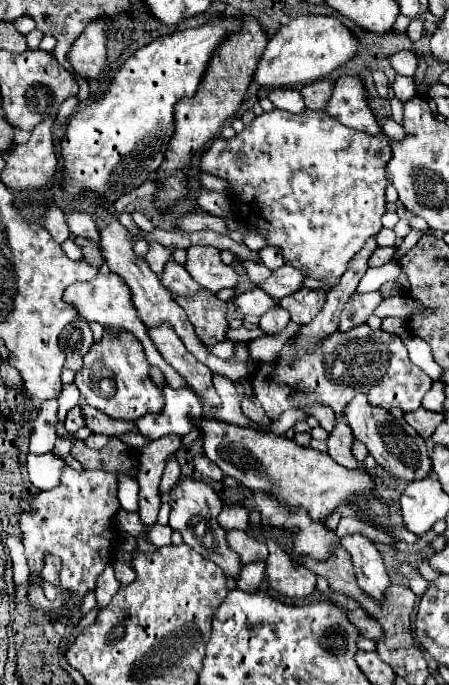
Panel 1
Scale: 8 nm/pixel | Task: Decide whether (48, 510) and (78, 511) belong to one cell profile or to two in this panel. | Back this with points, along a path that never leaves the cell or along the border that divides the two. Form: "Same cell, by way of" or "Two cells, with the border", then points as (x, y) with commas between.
Same cell, by way of (59, 507)

